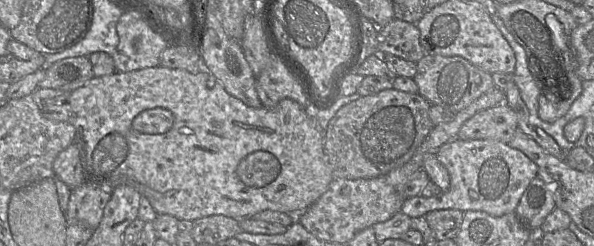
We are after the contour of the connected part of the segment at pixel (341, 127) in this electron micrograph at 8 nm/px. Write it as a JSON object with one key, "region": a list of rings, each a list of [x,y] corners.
{"region":[[[387,89],[377,94],[360,97],[341,107],[330,120],[325,132],[324,152],[331,166],[332,178],[376,178],[408,162],[434,127],[429,118],[430,106],[431,104],[419,93],[411,94]]]}

